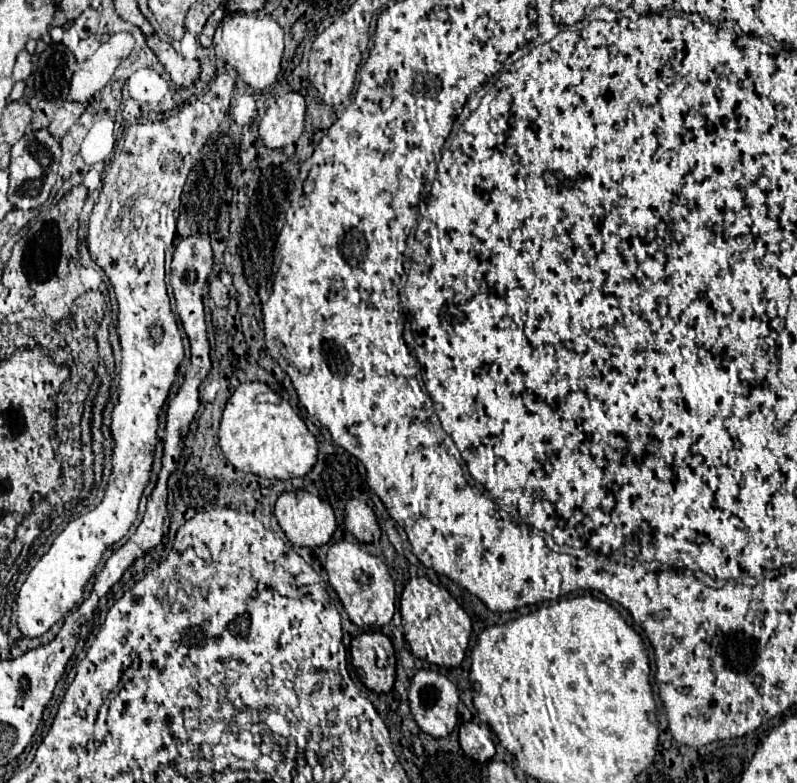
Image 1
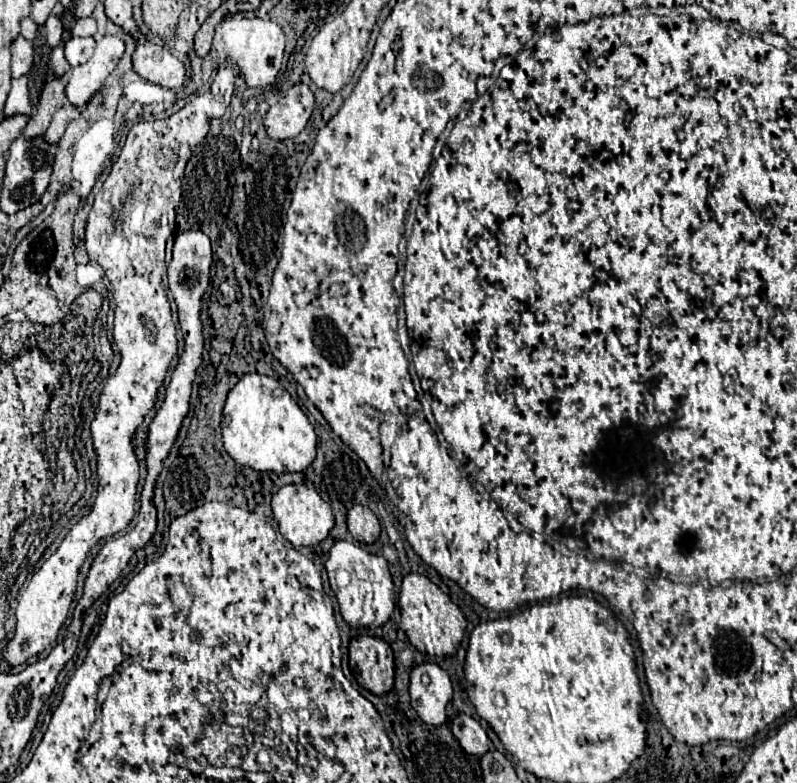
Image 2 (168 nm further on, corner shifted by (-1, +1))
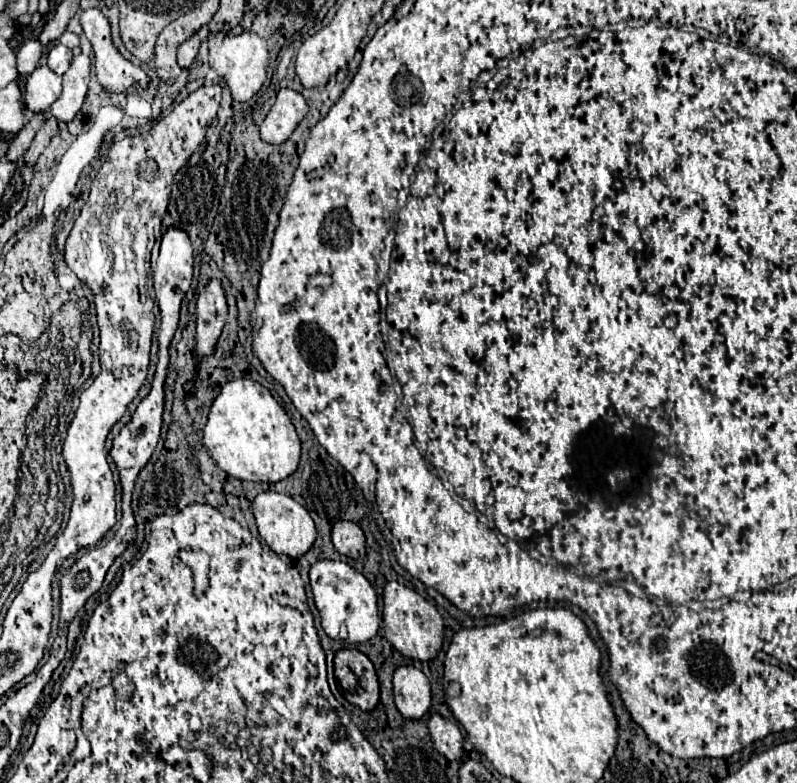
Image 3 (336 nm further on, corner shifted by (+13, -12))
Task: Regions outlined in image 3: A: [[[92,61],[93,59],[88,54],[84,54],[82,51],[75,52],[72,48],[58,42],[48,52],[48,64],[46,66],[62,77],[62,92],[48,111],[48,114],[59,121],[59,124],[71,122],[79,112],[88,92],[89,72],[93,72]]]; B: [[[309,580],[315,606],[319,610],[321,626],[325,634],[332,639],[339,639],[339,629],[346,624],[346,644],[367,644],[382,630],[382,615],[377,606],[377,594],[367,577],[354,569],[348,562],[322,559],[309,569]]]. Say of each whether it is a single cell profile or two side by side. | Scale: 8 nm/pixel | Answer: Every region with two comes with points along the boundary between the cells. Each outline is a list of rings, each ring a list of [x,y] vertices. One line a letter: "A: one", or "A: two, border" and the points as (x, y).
A: two, border (75, 52), (70, 65), (62, 74), (62, 77)
B: one

